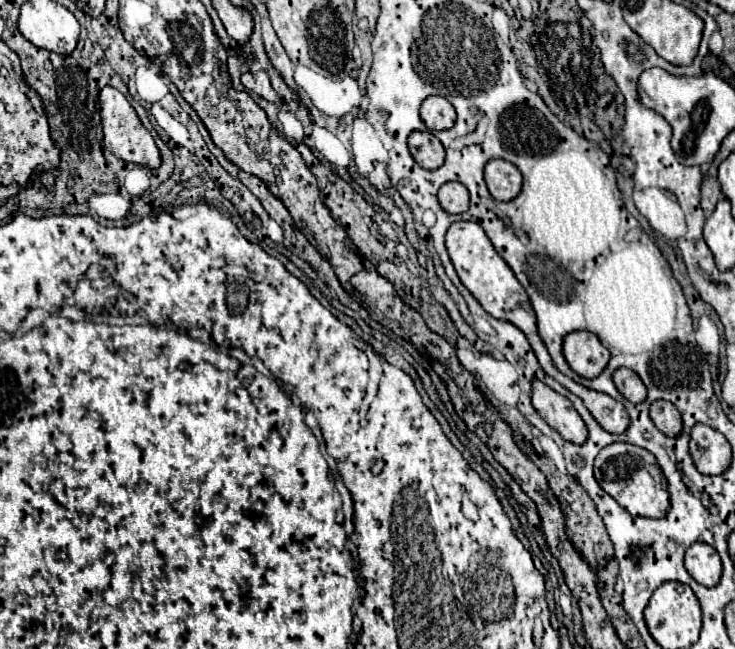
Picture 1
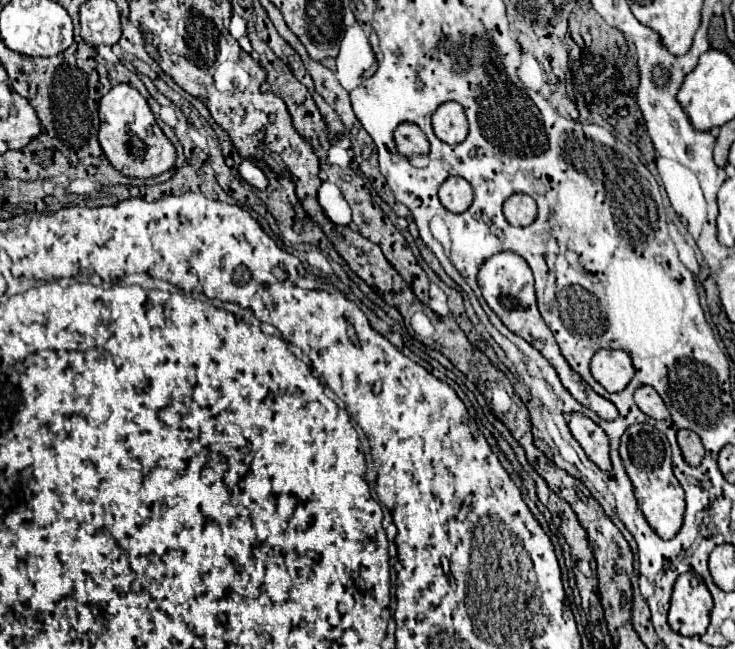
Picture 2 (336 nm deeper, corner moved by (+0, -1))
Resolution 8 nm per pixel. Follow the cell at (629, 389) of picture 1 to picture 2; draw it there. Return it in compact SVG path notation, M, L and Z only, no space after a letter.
M640 386L636 392L634 392L634 402L638 404L638 408L648 414L650 418L656 418L656 420L668 420L670 414L662 402L662 398L656 394L654 388L650 386Z

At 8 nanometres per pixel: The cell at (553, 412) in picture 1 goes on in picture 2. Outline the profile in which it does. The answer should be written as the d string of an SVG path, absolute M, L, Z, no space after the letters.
M572 412L568 416L568 428L572 432L572 436L578 440L578 444L582 446L582 450L586 452L586 456L600 468L600 470L610 470L610 446L608 446L608 436L606 432L592 422L588 416L584 416L582 412Z

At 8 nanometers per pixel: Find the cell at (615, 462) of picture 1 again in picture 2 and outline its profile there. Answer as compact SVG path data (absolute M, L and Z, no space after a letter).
M650 424L630 426L620 440L620 458L622 458L624 470L630 476L630 482L634 486L634 496L638 500L638 506L640 506L646 522L650 524L650 528L662 540L674 538L676 532L680 530L682 518L684 518L684 490L672 472L670 442L666 440L664 432L656 430Z

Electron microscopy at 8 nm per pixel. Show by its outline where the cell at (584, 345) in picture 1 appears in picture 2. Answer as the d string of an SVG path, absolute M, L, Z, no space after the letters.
M598 350L592 356L590 372L608 392L620 392L634 376L634 366L624 350Z

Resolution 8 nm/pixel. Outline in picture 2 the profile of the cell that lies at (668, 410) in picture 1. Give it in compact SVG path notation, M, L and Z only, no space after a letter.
M686 428L678 430L678 444L680 444L680 450L682 450L682 456L684 460L690 464L690 466L698 466L704 458L704 446L698 438L696 432L690 432Z

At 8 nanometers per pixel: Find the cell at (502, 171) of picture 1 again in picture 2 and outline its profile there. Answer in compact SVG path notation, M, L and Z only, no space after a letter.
M512 194L504 204L504 216L512 226L528 226L536 218L536 202L528 194Z

